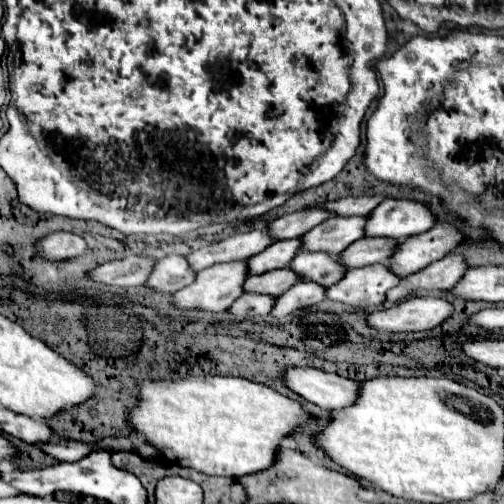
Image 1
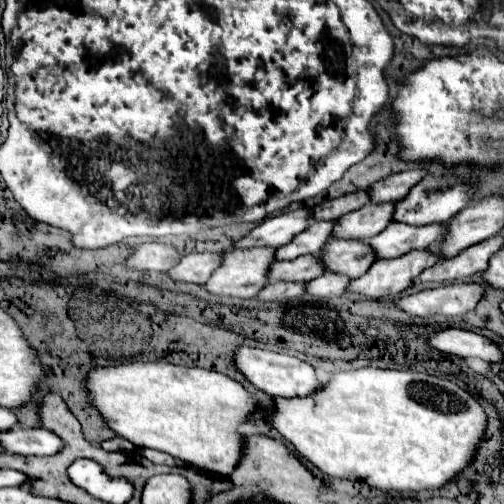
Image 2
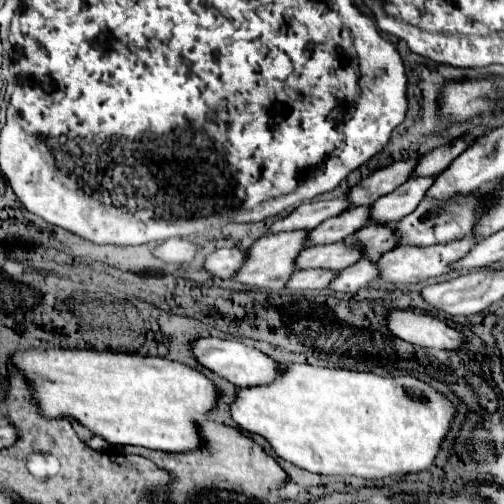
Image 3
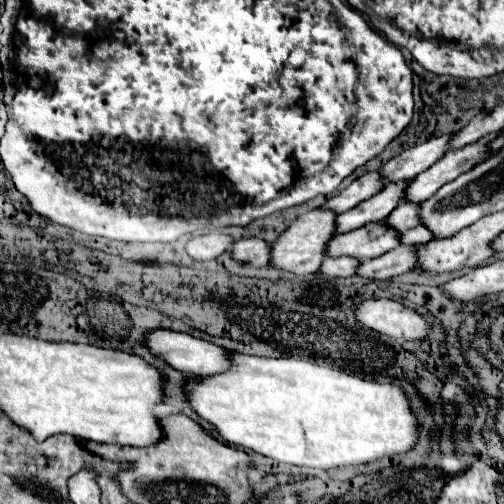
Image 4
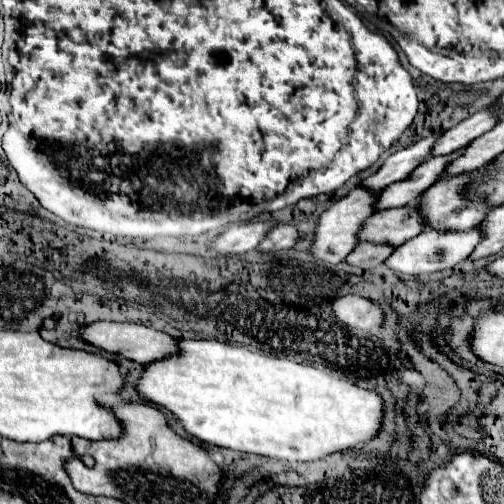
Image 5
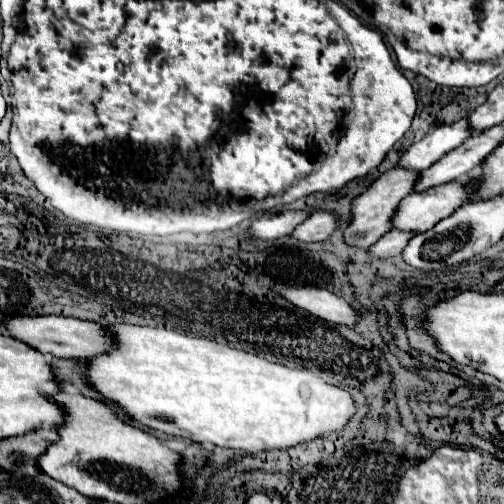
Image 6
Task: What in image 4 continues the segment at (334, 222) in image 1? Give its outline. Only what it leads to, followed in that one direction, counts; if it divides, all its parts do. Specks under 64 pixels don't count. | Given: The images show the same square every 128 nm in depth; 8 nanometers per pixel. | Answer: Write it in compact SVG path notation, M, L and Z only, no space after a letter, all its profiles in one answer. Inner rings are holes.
M500 132L488 134L482 140L476 140L476 144L470 144L466 148L460 148L454 152L450 150L448 156L440 158L434 166L430 166L426 172L422 172L412 180L412 184L406 190L406 200L424 202L428 200L428 196L434 196L442 188L442 184L456 180L456 176L484 162L488 158L484 156L484 148L488 148L488 140L494 140L496 136L500 136Z

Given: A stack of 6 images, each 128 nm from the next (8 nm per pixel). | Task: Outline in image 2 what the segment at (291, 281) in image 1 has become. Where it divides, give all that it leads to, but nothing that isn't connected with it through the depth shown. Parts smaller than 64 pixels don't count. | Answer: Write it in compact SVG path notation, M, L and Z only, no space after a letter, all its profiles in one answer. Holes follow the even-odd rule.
M300 256L296 260L280 260L272 264L268 274L268 282L276 280L292 280L292 282L308 282L316 276L322 276L326 268L320 264L318 256Z

